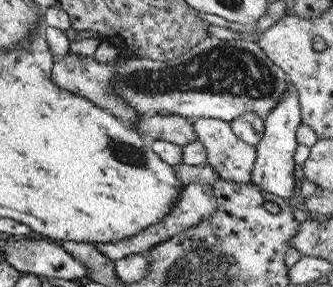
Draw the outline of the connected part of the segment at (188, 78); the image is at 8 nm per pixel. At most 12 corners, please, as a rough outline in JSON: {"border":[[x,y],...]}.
{"border":[[249,39],[129,59],[113,89],[139,116],[265,118],[288,75]]}

